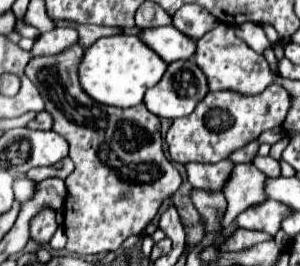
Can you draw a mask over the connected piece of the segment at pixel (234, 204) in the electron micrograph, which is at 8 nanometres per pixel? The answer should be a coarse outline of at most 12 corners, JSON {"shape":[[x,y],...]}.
{"shape":[[252,163],[236,165],[224,189],[222,221],[229,226],[248,207],[268,199],[266,175]]}

